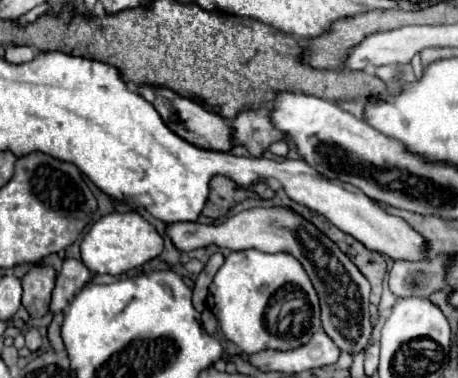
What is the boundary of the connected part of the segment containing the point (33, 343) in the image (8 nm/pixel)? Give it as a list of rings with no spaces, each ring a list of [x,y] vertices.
[[[31,328],[27,334],[25,334],[25,342],[27,342],[27,348],[31,352],[37,352],[43,344],[43,338],[41,338],[41,332],[37,328]]]

